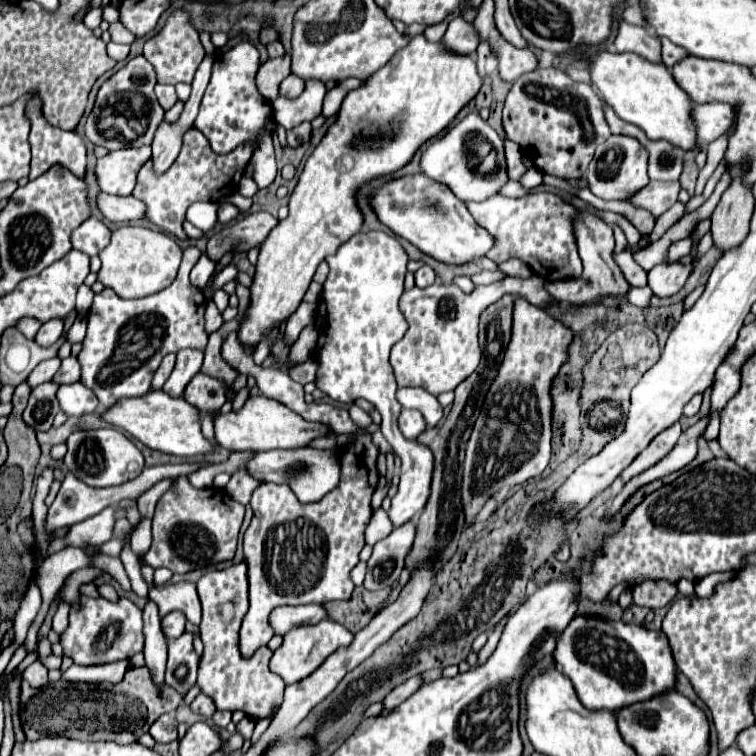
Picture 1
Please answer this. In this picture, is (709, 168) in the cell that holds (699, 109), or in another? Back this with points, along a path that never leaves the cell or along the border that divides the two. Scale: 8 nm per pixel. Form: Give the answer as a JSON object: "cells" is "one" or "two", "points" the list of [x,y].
{"cells":"two","points":[[705,150],[712,141],[723,136],[733,126],[733,119],[735,116],[735,110],[733,109],[733,106]]}

